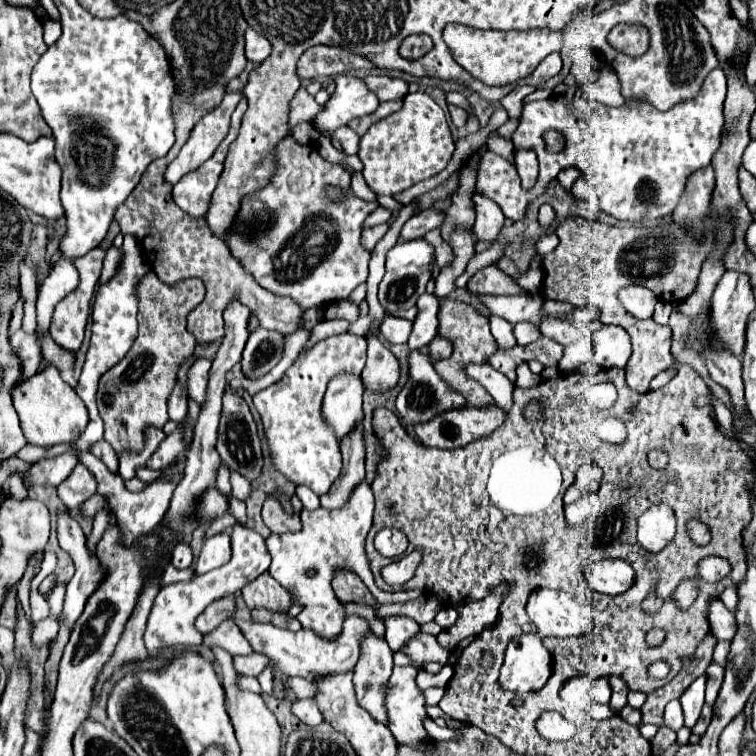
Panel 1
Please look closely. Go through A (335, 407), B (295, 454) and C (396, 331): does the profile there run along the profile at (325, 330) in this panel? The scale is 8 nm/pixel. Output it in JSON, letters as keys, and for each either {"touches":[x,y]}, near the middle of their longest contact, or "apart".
{"A":"apart","B":{"touches":[322,340]},"C":"apart"}

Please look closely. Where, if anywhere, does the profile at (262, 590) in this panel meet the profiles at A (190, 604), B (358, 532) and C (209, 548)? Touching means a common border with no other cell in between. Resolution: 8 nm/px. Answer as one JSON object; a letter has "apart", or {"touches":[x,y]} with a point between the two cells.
{"A":{"touches":[254,578]},"B":{"touches":[281,585]},"C":"apart"}

